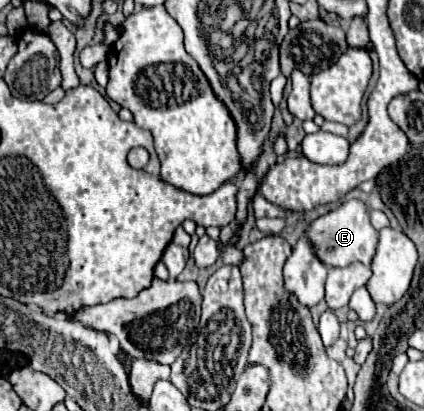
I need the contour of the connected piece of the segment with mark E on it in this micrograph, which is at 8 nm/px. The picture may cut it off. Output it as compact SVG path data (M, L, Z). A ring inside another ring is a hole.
M358 198L346 200L336 210L330 210L328 214L310 222L306 228L306 236L312 248L316 248L316 258L324 262L328 268L344 268L352 262L370 264L376 252L376 244L378 244L378 232L370 224L368 208Z

